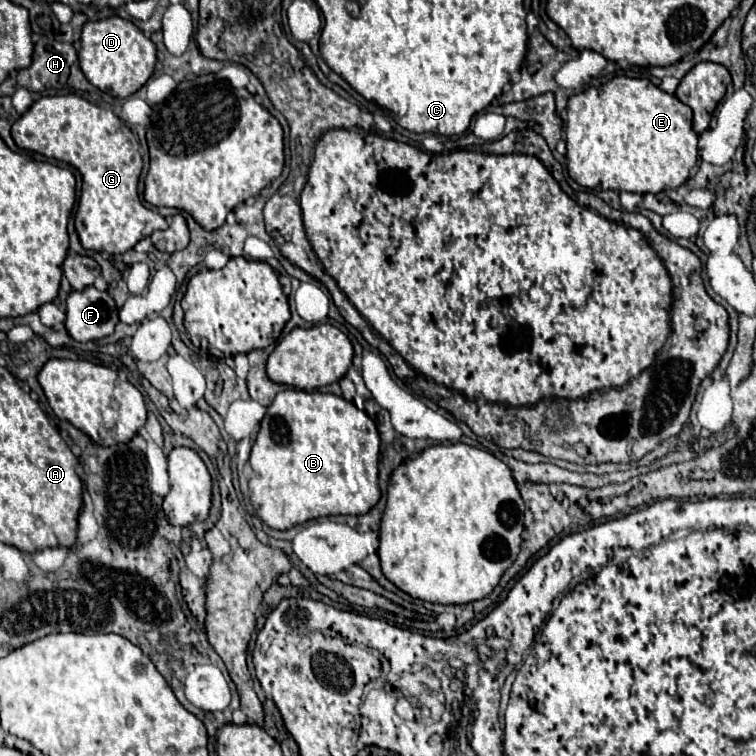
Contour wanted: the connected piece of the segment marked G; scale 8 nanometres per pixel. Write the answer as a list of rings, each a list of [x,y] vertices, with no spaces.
[[[44,96],[14,122],[12,138],[18,148],[44,154],[72,164],[84,178],[82,196],[76,210],[76,230],[80,242],[88,250],[124,254],[134,244],[156,230],[164,230],[166,220],[146,208],[138,196],[138,178],[142,172],[142,156],[138,138],[130,128],[106,108],[100,108],[82,96]]]

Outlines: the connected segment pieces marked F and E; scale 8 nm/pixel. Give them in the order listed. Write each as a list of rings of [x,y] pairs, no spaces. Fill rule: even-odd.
[[[90,286],[84,292],[72,292],[66,300],[66,328],[78,342],[110,336],[116,322],[118,308],[108,292]]]
[[[616,76],[600,88],[572,94],[568,98],[566,142],[570,178],[592,190],[658,194],[666,188],[682,186],[690,178],[690,170],[698,164],[698,134],[692,130],[692,110],[644,78]]]

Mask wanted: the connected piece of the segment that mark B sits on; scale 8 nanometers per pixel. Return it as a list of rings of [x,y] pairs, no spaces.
[[[284,390],[268,406],[258,438],[250,452],[252,506],[260,520],[274,530],[288,530],[320,516],[366,514],[380,500],[378,486],[380,434],[374,420],[336,394]]]

